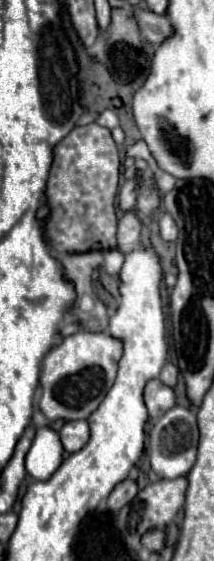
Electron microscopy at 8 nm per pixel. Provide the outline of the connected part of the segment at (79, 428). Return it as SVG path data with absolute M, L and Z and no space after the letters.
M76 420L76 422L66 422L66 424L60 428L58 434L60 434L62 446L64 446L64 450L66 450L68 454L78 452L78 450L88 442L90 432L88 432L88 436L86 436L86 430L88 430L86 424L88 424L86 420Z

